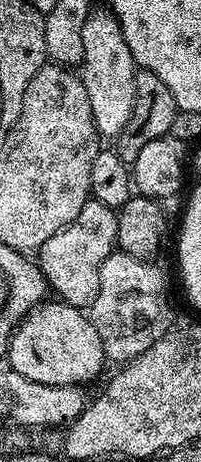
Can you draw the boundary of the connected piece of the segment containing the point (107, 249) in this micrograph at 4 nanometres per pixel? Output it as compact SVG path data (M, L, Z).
M90 200L82 204L82 212L66 224L38 252L38 265L44 274L44 280L49 291L52 290L59 301L90 308L98 297L98 276L102 272L102 264L117 249L116 233L118 232L117 211L111 210L106 204Z

